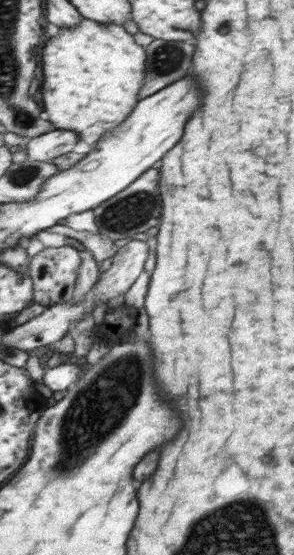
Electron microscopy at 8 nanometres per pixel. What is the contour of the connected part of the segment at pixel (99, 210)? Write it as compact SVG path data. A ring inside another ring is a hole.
M152 167L132 181L132 184L122 192L92 209L99 234L115 241L118 239L132 240L137 232L155 232L162 212L158 176L159 170Z

